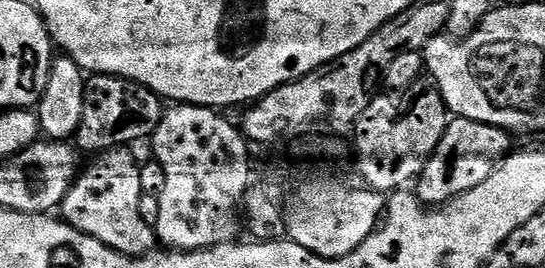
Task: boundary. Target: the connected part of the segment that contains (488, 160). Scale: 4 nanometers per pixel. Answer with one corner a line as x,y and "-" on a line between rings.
454,117
449,122
433,153
426,158
426,166
416,179
416,196
427,207
441,207
453,197
472,191
472,187
480,187
488,175
498,168
500,162
511,152
511,134
494,125
485,125
472,119

